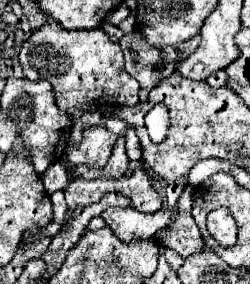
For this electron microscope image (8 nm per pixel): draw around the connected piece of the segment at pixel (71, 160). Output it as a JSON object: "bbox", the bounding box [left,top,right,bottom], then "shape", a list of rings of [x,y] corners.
{"bbox":[66,123,118,167],"shape":[[[104,123],[86,127],[82,131],[82,141],[66,145],[66,161],[70,167],[86,165],[86,167],[104,167],[112,155],[112,147],[118,135],[110,133]]]}

